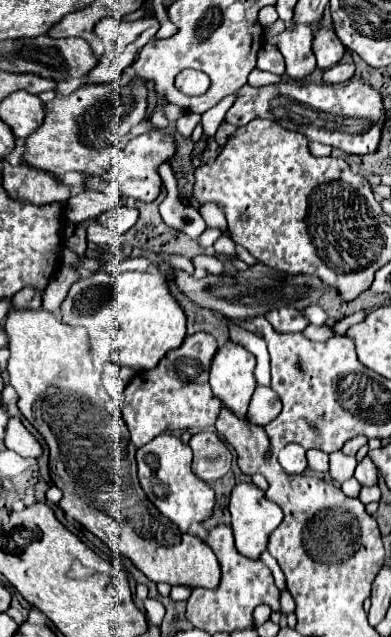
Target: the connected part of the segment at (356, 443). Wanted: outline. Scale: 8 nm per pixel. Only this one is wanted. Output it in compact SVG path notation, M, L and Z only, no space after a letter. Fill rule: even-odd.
M355 436L353 440L347 440L347 442L343 444L341 452L347 454L347 456L355 456L357 450L359 450L361 446L365 446L365 444L367 444L367 438L365 438L365 436Z

